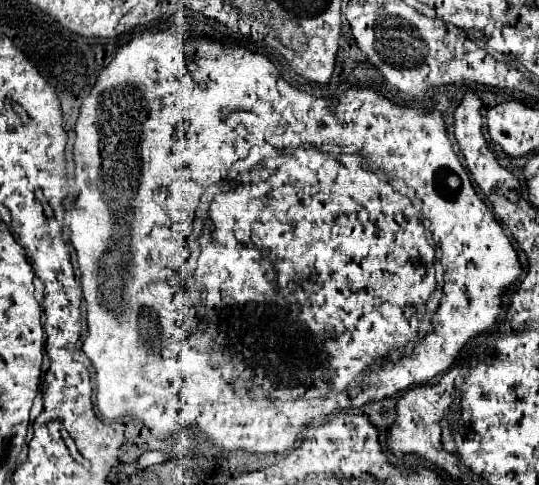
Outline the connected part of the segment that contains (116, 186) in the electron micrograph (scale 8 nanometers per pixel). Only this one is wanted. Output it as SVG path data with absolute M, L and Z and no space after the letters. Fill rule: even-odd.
M173 26L173 28L171 28L171 30L165 30L165 32L145 32L145 34L141 34L141 36L137 36L137 38L133 38L133 40L131 40L131 42L129 42L129 44L125 44L125 46L123 46L123 48L119 48L119 50L117 50L117 52L115 52L115 56L113 56L113 58L111 58L111 62L109 62L109 64L105 64L105 66L103 66L103 70L101 70L101 74L99 74L99 78L97 78L97 84L95 84L95 86L93 86L93 88L91 88L91 94L89 94L89 96L87 96L87 98L85 98L85 100L83 100L83 106L81 106L81 114L79 114L79 120L77 120L77 124L75 124L75 134L77 134L77 140L75 140L75 150L73 150L73 154L75 154L75 164L77 164L77 172L75 172L75 176L77 176L77 178L75 178L75 182L77 182L77 184L79 184L79 188L83 188L83 190L81 190L81 194L79 194L79 198L77 198L77 208L75 208L75 212L73 212L73 216L71 216L71 226L69 226L69 228L71 228L71 244L73 244L73 246L75 246L75 250L77 250L77 260L79 260L79 270L81 270L81 288L83 288L83 296L85 296L85 304L87 304L87 324L89 324L89 336L87 336L87 340L85 340L85 342L83 342L83 352L85 352L85 354L87 354L87 356L89 356L89 360L91 360L91 362L93 362L93 366L95 366L95 368L97 368L97 370L95 370L95 372L97 372L97 408L99 408L99 412L101 412L101 416L103 416L103 418L109 418L109 420L113 420L113 418L119 418L119 416L125 416L125 414L133 414L133 416L137 416L137 418L139 418L139 420L141 420L141 422L143 422L143 424L145 424L145 426L149 426L149 428L151 428L151 432L153 432L153 434L155 434L155 436L157 436L157 438L171 438L171 440L173 440L173 438L175 438L175 434L177 434L177 432L179 432L179 430L181 430L181 428L183 428L183 426L199 426L199 428L201 428L201 430L203 430L203 432L205 432L205 436L207 436L207 442L211 442L211 444L215 444L215 446L219 446L219 448L223 448L223 450L239 450L239 448L241 448L241 450L247 450L247 452L255 452L255 454L285 454L285 452L289 452L289 450L297 450L297 448L296 448L296 446L297 446L297 444L299 444L299 439L300 439L300 440L301 440L301 441L302 441L302 444L303 444L303 440L305 440L305 436L306 436L306 433L307 433L307 426L313 426L313 424L321 424L321 422L325 422L325 420L327 420L327 416L329 416L329 414L333 414L333 412L343 412L343 411L347 411L347 412L349 412L349 411L350 411L350 409L351 409L351 408L356 408L356 407L353 407L353 406L355 406L355 404L365 404L365 402L369 402L369 400L382 400L382 399L383 399L383 398L386 398L386 397L389 397L389 396L391 396L391 394L395 394L395 392L405 392L405 390L407 390L407 388L411 388L411 386L413 386L413 384L423 384L423 382L427 382L427 380L431 380L431 378L433 378L433 376L437 376L437 374L441 374L441 372L445 372L445 370L449 370L449 366L451 366L451 364L453 364L453 362L455 362L455 358L457 358L457 354L459 354L459 350L461 350L461 348L463 348L463 344L465 344L465 342L467 342L467 340L469 340L469 338L471 338L471 336L475 336L475 334L479 334L479 332L483 332L483 330L489 330L489 328L491 328L491 326L493 326L493 324L495 324L495 320L497 320L497 316L499 316L499 310L501 310L501 308L499 308L499 306L501 306L501 302L499 302L499 300L501 300L501 294L505 294L505 290L507 290L507 288L509 288L509 286L511 286L511 284L513 284L513 282L515 282L515 280L517 280L517 278L519 278L519 274L521 274L521 264L519 264L519 258L517 258L517 252L515 252L515 248L513 248L513 246L511 246L511 242L509 242L509 238L507 238L507 236L505 236L505 234L503 234L503 228L501 228L501 226L499 226L499 222L497 222L497 220L495 220L495 216L493 216L493 214L491 214L491 210L489 210L489 208L487 208L487 206L485 206L485 202L483 202L483 200L481 200L481 198L479 198L479 196L477 196L477 192L475 192L475 190L473 190L473 186L471 186L471 180L469 180L469 176L467 176L467 172L465 172L465 168L463 168L463 166L461 166L461 162L459 162L459 158L457 158L457 154L455 154L455 152L453 152L453 148L451 148L451 142L449 142L449 138L447 138L447 132L445 132L445 124L443 124L443 118L441 118L441 114L439 114L439 112L437 112L437 110L415 110L415 108L401 108L401 106L397 106L397 104L393 104L393 102L391 102L391 100L387 100L387 98L385 98L385 96L381 96L381 94L379 94L379 92L375 92L375 90L371 90L371 88L349 88L349 90L347 90L347 92L345 92L345 94L341 94L341 96L339 96L339 98L327 98L327 100L325 100L325 98L317 98L317 110L311 110L311 94L307 94L307 92L301 92L301 90L297 90L297 88L293 88L293 86L289 86L289 84L287 84L287 82L285 82L285 80L283 80L283 78L281 78L281 76L279 76L279 72L277 72L277 68L275 68L275 66L273 66L273 64L271 64L271 60L267 60L267 58L265 58L265 56L261 56L261 54L255 54L255 52L249 52L249 50L247 50L247 48L227 48L227 46L221 46L221 44L217 44L217 42L209 42L209 40L205 40L205 38L199 38L199 40L187 40L187 38L183 38L183 36L181 36L181 32L179 32L179 30L177 30L177 28L175 28L175 26ZM357 154L359 154L359 156L361 156L361 158L363 158L363 164L365 164L365 166L371 166L371 170L375 170L375 172L369 172L369 170L365 170L365 168L363 168L363 164L361 164L361 158L359 158L359 156L357 156ZM123 166L125 166L125 170L127 170L127 200L125 200L125 206L123 206ZM417 198L419 198L419 200L421 200L421 202L423 202L423 208L421 208L421 210L423 210L423 214L421 214L421 216L423 216L423 218L427 218L427 220L429 220L429 222L431 222L431 238L433 238L433 240L435 240L435 244L437 244L437 246L439 246L439 248L441 248L441 260L439 260L439 262L441 262L441 266L443 266L443 268L445 268L445 276L443 276L443 280L445 280L445 286L443 286L443 298L441 298L441 304L439 304L439 306L437 306L437 310L435 310L435 312L433 312L433 318L431 318L431 324L433 324L433 326L435 326L435 332L433 332L433 334L425 334L425 336L423 336L423 342L418 342L418 343L417 343L417 344L416 344L416 345L415 345L415 346L414 346L414 347L412 347L412 348L406 348L406 349L403 349L403 350L400 350L400 351L399 351L399 352L398 352L398 354L397 354L397 357L395 357L395 356L392 356L392 357L390 357L390 362L389 362L389 360L386 360L386 361L384 361L384 362L383 362L383 363L382 363L382 366L376 366L376 367L374 367L374 368L373 368L373 369L372 369L372 370L371 370L371 374L367 374L367 378L363 378L363 376L365 376L365 370L369 370L369 368L371 368L371 366L373 366L373 364L377 364L377 362L381 362L381 360L385 360L385 358L387 358L387 356L389 356L389 352L393 352L393 350L397 350L397 348L405 348L405 346L409 346L409 344L411 344L411 342L413 342L413 340L415 340L415 338L417 338L417 328L419 328L419 320L417 320L417 318L419 318L419 314L421 314L421 312L423 312L423 310L425 310L425 300L429 300L429 296L431 296L431 292L433 292L433 290L435 290L435 250L433 250L433 246L431 246L431 244L429 244L429 242L427 242L427 238L425 238L425 234L423 234L423 224L419 224L419 222L417 222L417 214L415 214L415 207L416 207L416 208L417 208L417 210L418 210L418 199L417 199ZM200 211L207 211L207 212L208 212L208 218L207 218L207 219L202 219L202 218L201 218L201 217L200 217L200 214L199 214L199 212L200 212ZM193 225L194 225L194 226L196 226L196 227L198 227L198 228L202 228L202 231L201 231L201 232L202 232L202 233L201 233L201 238L199 238L199 244L201 244L201 256L199 256L199 268L201 268L201 276L203 276L203 282L207 282L207 288L205 288L205 290L203 290L203 289L204 289L204 287L202 287L202 286L201 286L201 287L198 287L198 286L196 286L196 281L195 281L195 280L194 280L194 273L188 273L188 270L187 270L187 264L186 264L186 263L187 263L187 260L189 260L189 256L191 256L191 248L189 248L189 244L187 244L187 238L189 238L189 234L191 234L191 230L193 230ZM176 273L178 273L178 284L177 284L177 285L175 285L175 284L173 284L173 276L175 276L175 274L176 274ZM202 291L203 291L203 306L205 306L205 310L207 310L207 316L205 316L205 318L207 318L207 328L209 328L209 334L211 334L211 336L213 336L213 344L215 344L215 346L217 346L217 348L219 348L219 349L218 349L218 351L219 351L219 352L218 352L218 353L217 353L217 354L216 354L216 353L215 353L215 352L213 352L213 353L207 353L207 352L205 352L205 350L203 350L203 348L197 348L197 346L191 346L191 336L193 336L193 335L196 335L196 334L197 334L197 335L199 335L199 334L202 334L202 333L204 333L204 329L205 329L205 328L204 328L204 325L203 325L203 324L202 324L202 323L203 323L203 319L202 319L202 317L200 317L200 316L199 316L199 314L198 314L198 312L199 312L199 308L200 308L200 307L201 307L201 305L202 305L202 304L201 304L201 303L200 303L200 306L199 306L199 307L197 307L197 306L195 306L195 307L194 307L194 305L193 305L193 300L202 300L202 298L201 298L201 294L202 294ZM361 378L363 378L363 382L359 382L359 386L361 386L361 392L355 392L355 390L353 390L353 388L351 388L351 390L347 390L347 388L349 388L349 386L351 386L351 384L353 384L353 382L357 382L357 380L361 380Z

